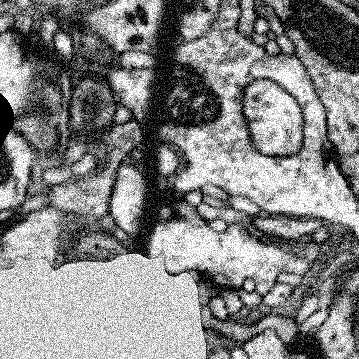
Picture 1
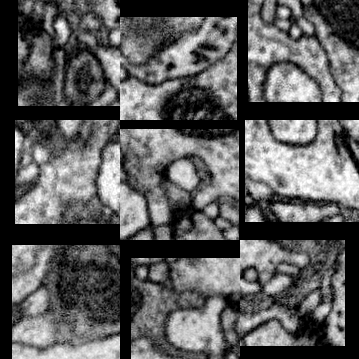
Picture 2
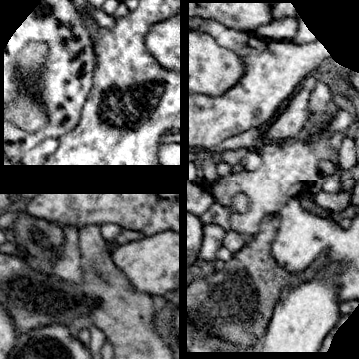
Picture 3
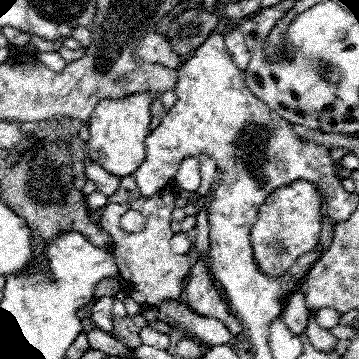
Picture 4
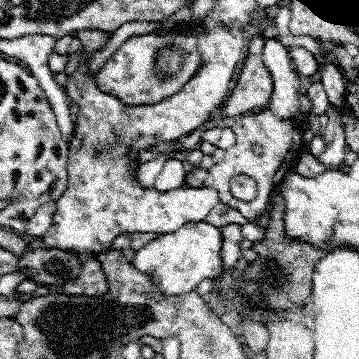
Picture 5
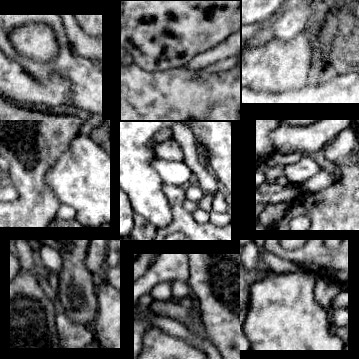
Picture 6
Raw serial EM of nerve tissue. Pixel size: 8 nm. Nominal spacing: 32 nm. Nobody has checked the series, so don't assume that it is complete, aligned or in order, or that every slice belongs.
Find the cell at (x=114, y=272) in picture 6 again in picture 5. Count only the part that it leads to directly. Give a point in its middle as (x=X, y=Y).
(x=41, y=222)

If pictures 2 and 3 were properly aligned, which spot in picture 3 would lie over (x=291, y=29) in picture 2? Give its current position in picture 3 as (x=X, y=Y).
(x=128, y=7)

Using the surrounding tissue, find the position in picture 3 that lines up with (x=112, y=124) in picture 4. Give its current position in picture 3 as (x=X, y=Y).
(x=148, y=275)

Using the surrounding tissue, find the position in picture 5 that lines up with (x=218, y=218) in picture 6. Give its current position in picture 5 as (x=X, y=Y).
(x=225, y=141)

